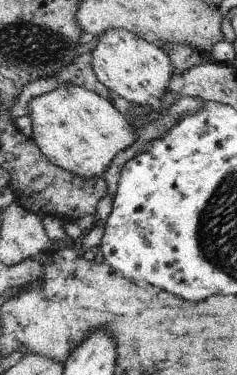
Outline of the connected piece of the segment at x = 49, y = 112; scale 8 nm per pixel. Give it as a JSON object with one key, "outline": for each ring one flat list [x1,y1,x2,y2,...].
{"outline":[[51,83,47,91,31,102,30,116,33,122,31,137,52,164,83,179,97,179,109,169,114,157,126,150,137,139,137,128,120,113,109,99,83,89,78,85]]}

